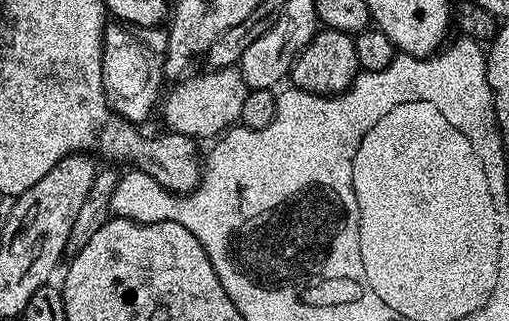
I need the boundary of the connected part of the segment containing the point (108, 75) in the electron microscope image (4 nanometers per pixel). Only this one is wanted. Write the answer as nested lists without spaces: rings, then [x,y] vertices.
[[[118,22],[105,27],[103,88],[113,111],[132,123],[144,124],[149,121],[148,116],[161,99],[160,88],[164,83],[164,75],[157,53],[139,35],[134,36],[131,32],[131,29]]]

